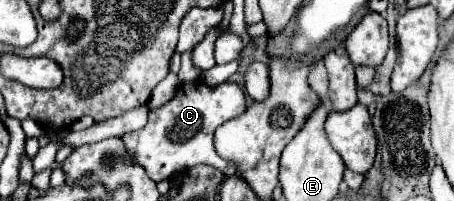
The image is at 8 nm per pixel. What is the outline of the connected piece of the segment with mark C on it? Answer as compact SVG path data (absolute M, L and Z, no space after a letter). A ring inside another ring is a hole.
M184 82L180 86L180 90L174 94L172 100L168 100L166 104L162 104L160 108L154 108L148 112L148 124L140 130L134 130L134 132L128 132L122 136L122 142L124 142L124 148L126 148L126 154L136 160L136 164L140 164L146 174L150 178L164 178L164 180L172 180L172 176L176 178L178 174L182 172L188 172L192 166L196 164L208 164L208 166L214 166L216 170L220 170L224 176L232 176L236 174L234 166L226 160L222 160L216 150L214 150L214 130L232 120L232 118L238 118L246 112L246 94L244 90L238 86L238 84L232 84L232 82L222 82L218 86L208 86L204 82Z

